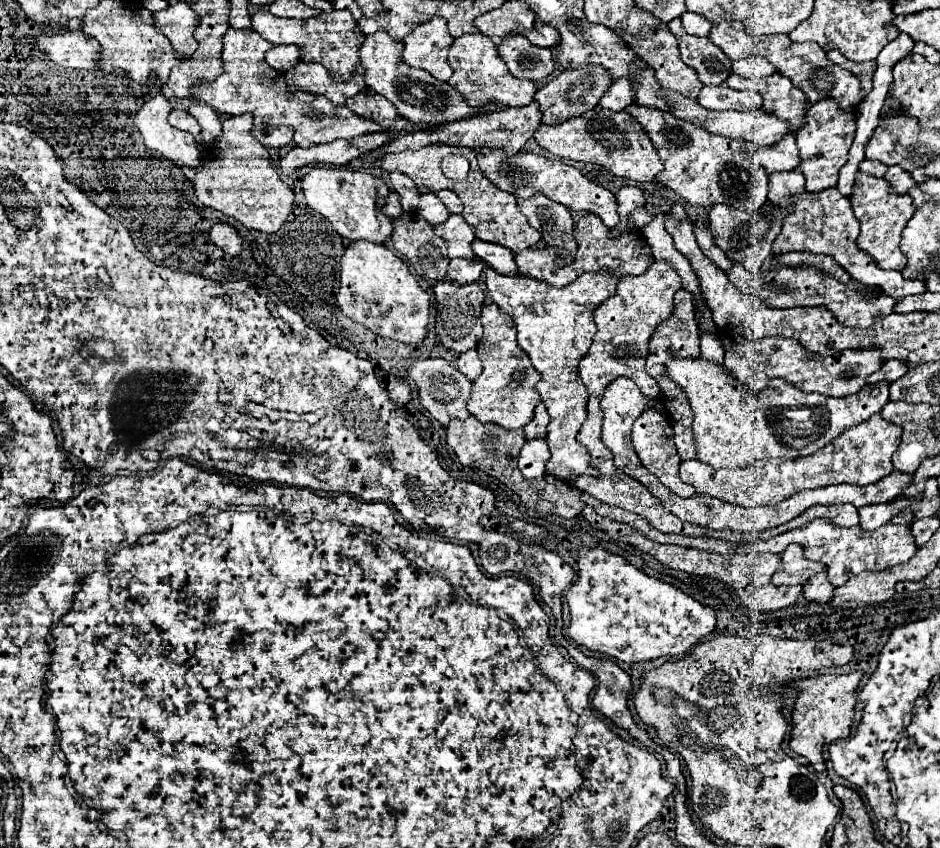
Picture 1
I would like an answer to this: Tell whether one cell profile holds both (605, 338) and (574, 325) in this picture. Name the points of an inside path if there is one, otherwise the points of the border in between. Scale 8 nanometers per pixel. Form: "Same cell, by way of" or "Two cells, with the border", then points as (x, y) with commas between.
Two cells, with the border (587, 390), (579, 376), (579, 364), (587, 355), (587, 352), (589, 352), (593, 338), (597, 333), (593, 312), (605, 300), (615, 296), (618, 285)

